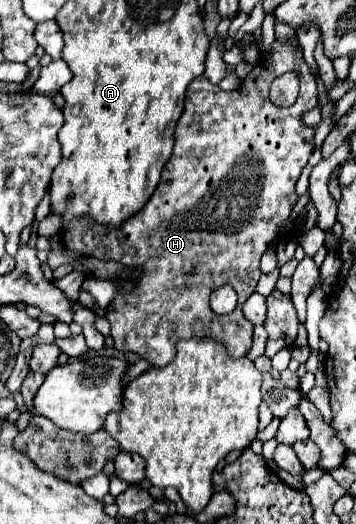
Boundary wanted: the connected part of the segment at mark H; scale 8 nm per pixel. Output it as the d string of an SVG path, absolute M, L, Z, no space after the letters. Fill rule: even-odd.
M290 39L290 41L274 41L268 55L260 55L260 63L258 67L254 67L242 81L242 85L236 89L236 91L222 91L218 85L212 85L204 75L196 77L190 85L188 85L188 91L186 91L186 109L176 125L176 143L174 143L174 151L172 151L172 157L168 159L168 163L164 165L162 169L162 177L160 177L160 183L154 191L154 195L150 197L150 201L142 207L142 211L138 211L136 215L132 215L130 219L126 219L126 223L122 223L118 229L110 229L106 225L100 225L100 223L94 223L92 219L78 219L78 223L70 223L70 227L66 227L60 235L62 239L62 245L70 251L78 251L82 253L84 257L96 257L96 259L102 259L102 261L118 261L122 263L124 267L132 269L132 271L140 271L138 277L132 277L130 281L134 281L134 289L132 293L136 297L132 297L132 293L116 293L116 297L110 301L110 305L106 307L106 319L110 323L110 335L114 337L114 349L118 351L126 351L126 353L136 353L140 355L140 359L148 361L152 367L162 367L166 363L170 363L174 357L176 357L176 341L180 339L190 339L190 337L198 337L198 339L214 339L214 341L220 341L226 345L228 349L228 355L238 359L242 355L246 355L252 347L252 335L254 335L254 325L244 317L242 313L242 305L246 303L246 299L254 293L256 289L256 283L260 279L260 257L262 253L268 249L268 243L278 239L280 237L280 231L284 231L284 237L288 237L292 231L294 231L294 223L290 221L290 215L292 215L292 209L294 209L294 203L298 201L298 195L296 195L296 181L302 173L302 169L306 167L312 151L314 151L314 129L308 127L304 121L302 121L302 115L312 111L314 107L318 105L318 85L316 85L316 75L310 71L308 63L304 61L302 57L302 47L298 45L296 39ZM286 71L296 71L298 79L300 79L300 93L298 93L298 99L292 107L274 107L274 103L270 101L268 97L268 89L270 89L270 83L274 81L274 77L278 77L280 73L286 73ZM230 283L234 287L234 291L238 293L238 307L228 313L228 315L216 315L210 307L208 307L208 299L210 299L210 293L222 285ZM130 299L136 299L136 305L134 307L128 307L128 301Z

